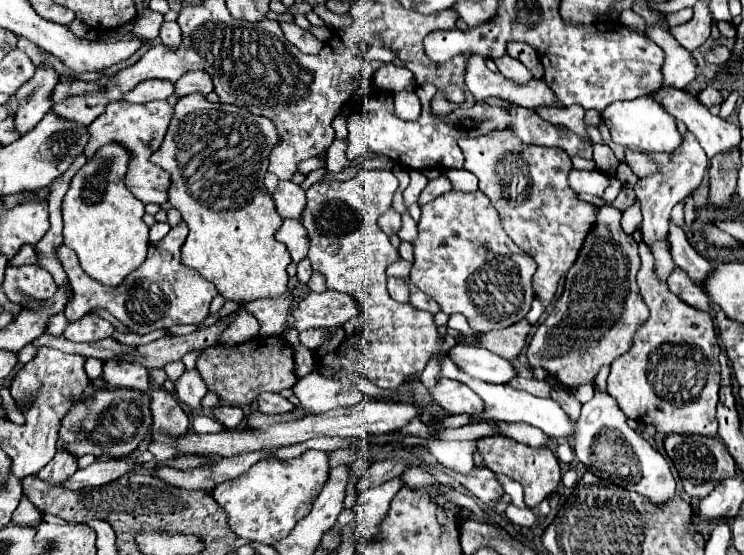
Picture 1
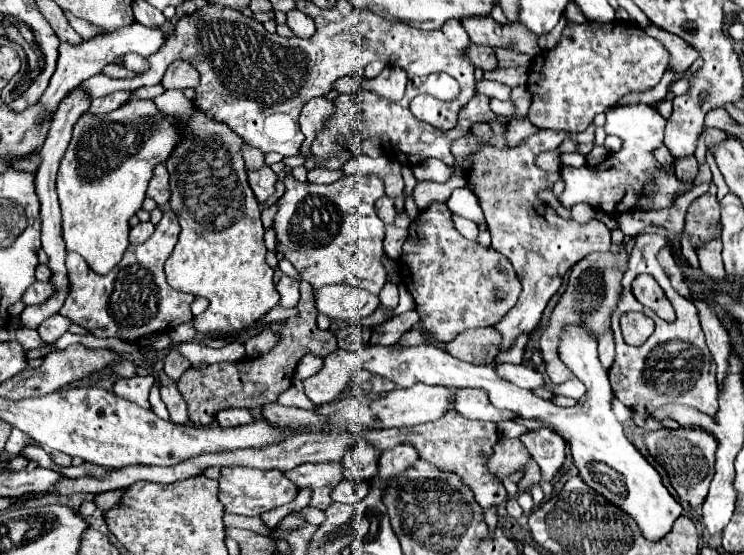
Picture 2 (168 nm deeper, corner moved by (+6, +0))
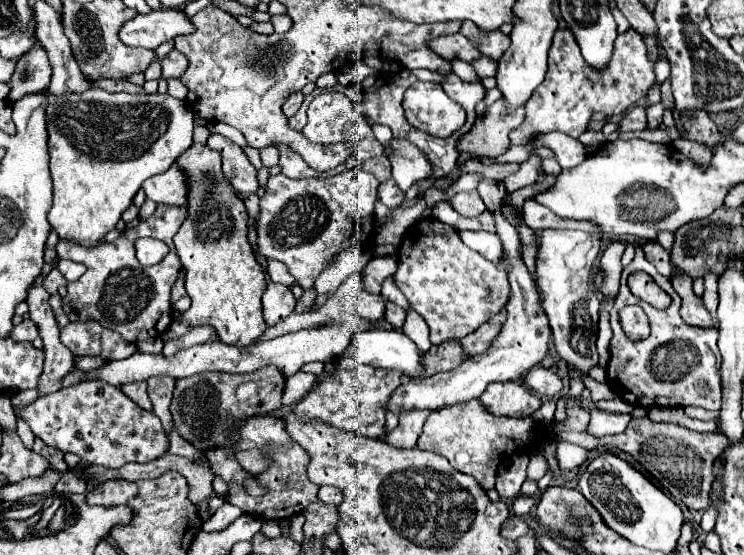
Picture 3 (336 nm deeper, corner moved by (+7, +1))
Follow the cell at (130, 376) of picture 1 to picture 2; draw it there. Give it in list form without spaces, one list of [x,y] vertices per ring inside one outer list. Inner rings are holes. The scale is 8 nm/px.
[[[151,375],[149,377],[131,377],[131,379],[121,377],[113,385],[113,393],[117,397],[123,397],[123,399],[133,401],[139,407],[147,409],[147,407],[151,407],[149,405],[149,389],[151,389],[153,381],[155,381],[155,377],[151,377]]]

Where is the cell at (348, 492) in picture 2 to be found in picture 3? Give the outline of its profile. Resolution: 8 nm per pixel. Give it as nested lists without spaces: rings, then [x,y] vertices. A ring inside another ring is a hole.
[[[320,486],[318,498],[320,498],[324,504],[338,506],[338,504],[342,502],[342,492],[338,492],[338,488],[334,488],[334,486]]]

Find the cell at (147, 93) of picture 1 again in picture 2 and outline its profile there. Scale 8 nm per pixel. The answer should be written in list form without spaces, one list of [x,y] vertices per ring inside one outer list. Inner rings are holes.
[[[153,85],[153,87],[139,87],[131,93],[129,99],[155,99],[157,95],[161,95],[165,89],[163,85]]]

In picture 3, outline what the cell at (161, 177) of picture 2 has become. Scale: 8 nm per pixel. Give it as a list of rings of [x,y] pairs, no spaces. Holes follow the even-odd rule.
[[[170,166],[166,172],[150,176],[142,188],[146,196],[158,204],[184,206],[188,202],[188,176],[180,166]]]

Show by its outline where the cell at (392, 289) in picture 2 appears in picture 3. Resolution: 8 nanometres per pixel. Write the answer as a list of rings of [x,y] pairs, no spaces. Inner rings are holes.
[[[388,302],[386,304],[386,322],[388,324],[392,324],[394,328],[402,328],[404,326],[404,318],[406,318],[406,312],[402,310],[402,308],[398,308],[396,304],[392,304],[392,302]]]

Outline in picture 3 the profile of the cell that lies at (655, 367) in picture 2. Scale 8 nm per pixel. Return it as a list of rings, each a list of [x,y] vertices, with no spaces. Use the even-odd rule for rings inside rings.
[[[636,246],[636,256],[630,266],[624,268],[622,280],[620,280],[620,292],[616,296],[614,308],[610,312],[612,322],[612,342],[610,342],[610,360],[608,360],[608,384],[616,390],[616,394],[638,408],[650,408],[650,406],[700,406],[706,410],[720,410],[722,400],[722,386],[720,386],[720,354],[716,358],[718,346],[718,324],[712,328],[696,328],[684,324],[684,320],[678,316],[678,294],[672,288],[672,282],[666,280],[650,262],[646,256],[642,256],[642,248]],[[634,270],[644,270],[654,278],[654,282],[672,298],[672,304],[666,310],[658,310],[650,306],[648,302],[642,302],[636,298],[630,288],[626,286],[626,276]],[[628,304],[638,304],[648,316],[650,322],[650,336],[644,340],[630,340],[620,322],[618,322],[618,310],[622,310]]]

